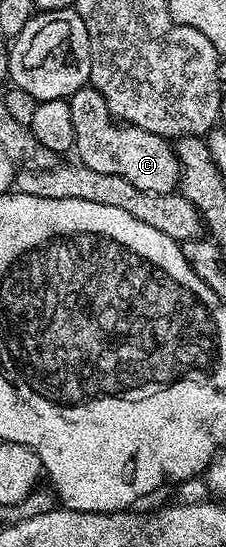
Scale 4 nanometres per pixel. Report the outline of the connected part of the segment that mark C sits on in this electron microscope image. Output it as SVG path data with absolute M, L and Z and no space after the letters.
M89 84L71 94L68 101L72 112L73 153L78 154L77 161L81 165L92 168L92 172L121 176L123 180L128 180L128 184L140 188L140 192L173 194L179 189L178 155L167 139L112 120L106 101Z

